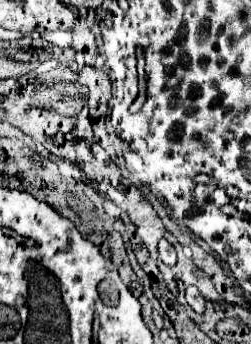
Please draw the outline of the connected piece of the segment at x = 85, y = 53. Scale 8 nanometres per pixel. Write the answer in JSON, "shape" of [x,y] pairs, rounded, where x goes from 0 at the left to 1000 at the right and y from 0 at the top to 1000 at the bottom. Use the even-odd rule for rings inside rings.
{"shape":[[[319,47],[291,87],[291,140],[303,148],[299,177],[315,195],[331,189],[382,192],[386,134],[367,110],[367,93],[343,73],[335,49]]]}

